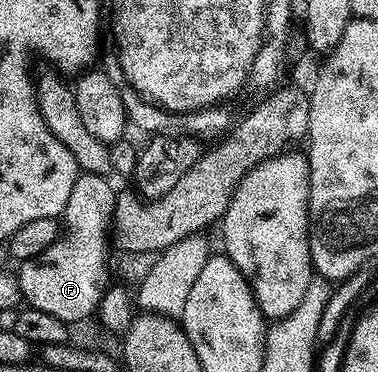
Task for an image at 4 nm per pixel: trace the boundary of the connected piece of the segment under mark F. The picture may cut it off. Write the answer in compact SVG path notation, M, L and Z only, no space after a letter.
M79 174L68 197L64 212L64 234L44 253L21 260L17 268L18 284L23 300L40 313L52 313L66 324L79 323L97 312L102 292L107 286L106 245L104 235L114 217L116 190L104 175Z

